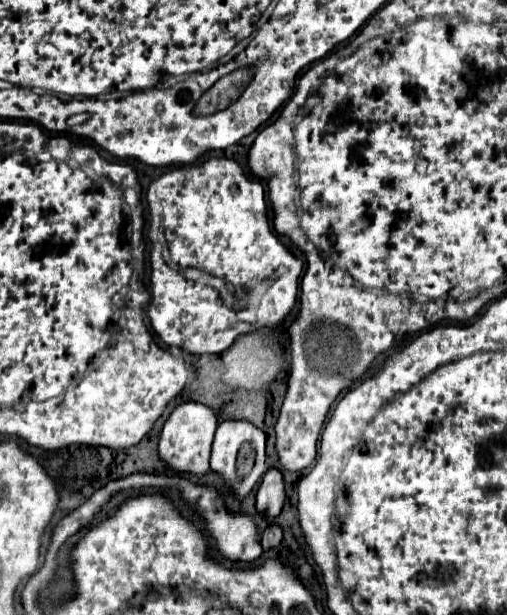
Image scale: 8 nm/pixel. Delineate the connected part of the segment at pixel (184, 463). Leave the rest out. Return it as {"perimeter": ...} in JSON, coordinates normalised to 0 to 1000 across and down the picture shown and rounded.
{"perimeter":[[[381,652],[353,659],[321,691],[321,701],[314,711],[314,746],[325,753],[329,763],[345,769],[408,772],[424,698],[428,698],[428,678],[412,662]]]}

